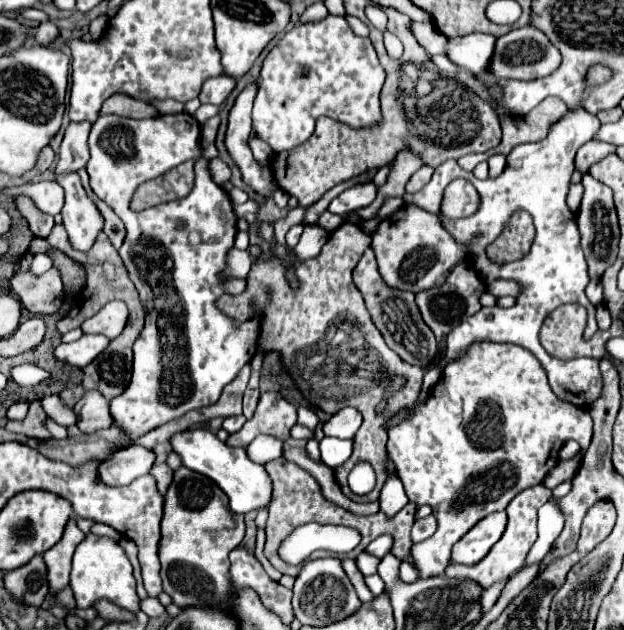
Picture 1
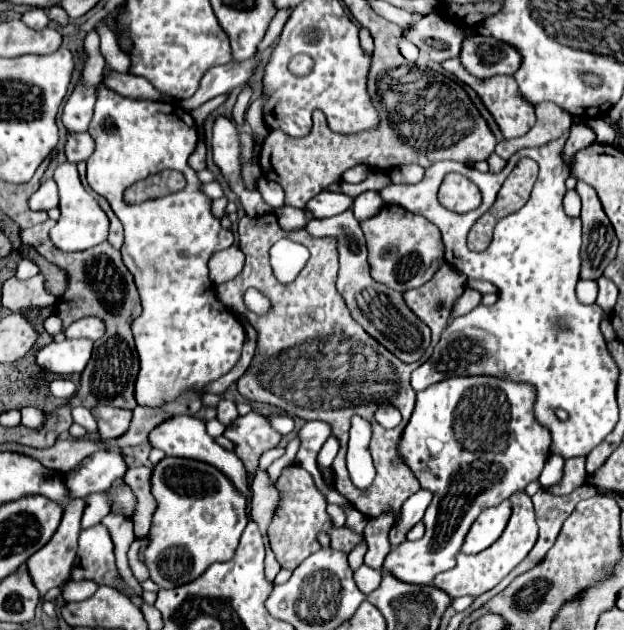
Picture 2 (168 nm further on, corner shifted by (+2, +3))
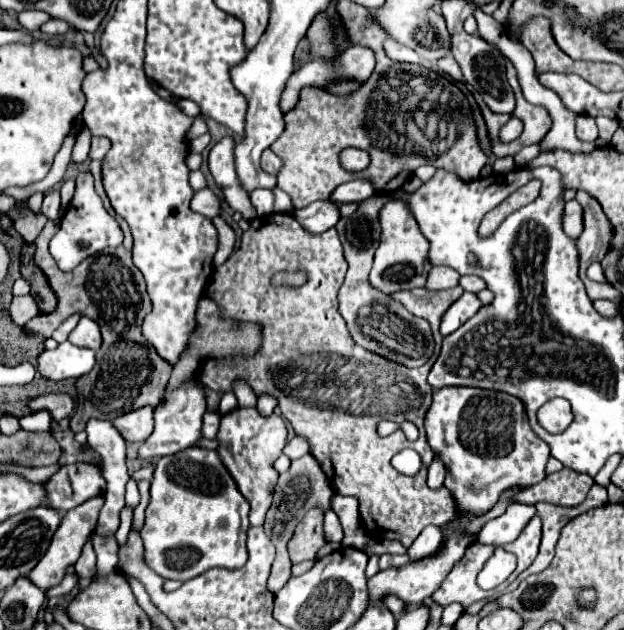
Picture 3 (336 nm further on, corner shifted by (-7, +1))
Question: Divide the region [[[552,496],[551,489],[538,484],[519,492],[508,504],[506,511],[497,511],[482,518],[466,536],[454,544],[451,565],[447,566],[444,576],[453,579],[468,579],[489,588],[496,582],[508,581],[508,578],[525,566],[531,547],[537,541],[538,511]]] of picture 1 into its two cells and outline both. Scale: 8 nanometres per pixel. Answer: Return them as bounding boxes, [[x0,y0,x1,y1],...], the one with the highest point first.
[[444,484,552,588],[451,511,508,565]]

